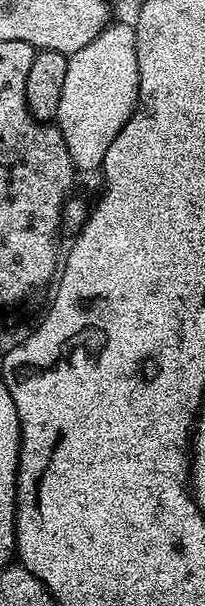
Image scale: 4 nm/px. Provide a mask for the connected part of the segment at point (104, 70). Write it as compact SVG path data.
M110 23L83 50L69 56L67 78L63 78L63 98L55 117L57 129L67 142L74 169L100 169L107 154L107 146L115 140L119 130L133 116L137 107L139 86L137 65L137 29L132 23Z

